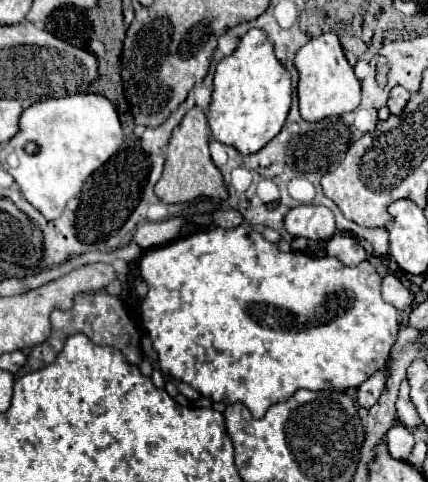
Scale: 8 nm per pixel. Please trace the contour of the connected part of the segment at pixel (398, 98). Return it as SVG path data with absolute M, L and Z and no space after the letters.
M397 85L397 87L391 89L387 107L389 107L389 111L391 111L393 115L401 115L401 111L403 111L403 107L407 105L409 99L411 99L411 93L409 93L407 89L403 89L401 85Z

